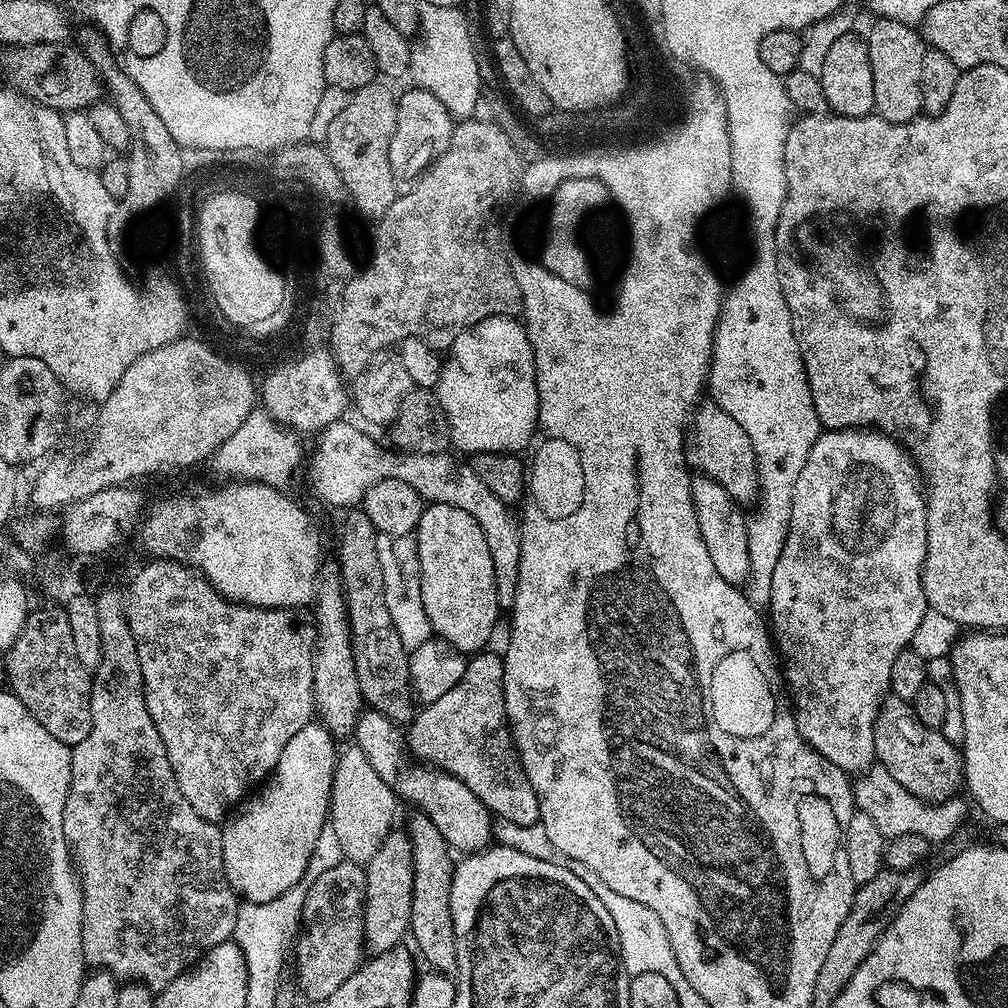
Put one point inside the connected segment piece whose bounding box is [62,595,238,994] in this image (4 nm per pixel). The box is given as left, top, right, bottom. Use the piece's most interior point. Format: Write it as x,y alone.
154,897

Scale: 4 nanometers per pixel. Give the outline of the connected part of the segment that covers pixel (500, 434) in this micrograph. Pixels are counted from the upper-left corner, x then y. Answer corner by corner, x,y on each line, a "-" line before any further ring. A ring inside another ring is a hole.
495,316
468,328
452,347
447,349
447,358
440,369
440,380
434,388
440,400
440,409
448,423
451,447
461,448
471,454
507,453
520,454
523,448
533,443
538,427
538,390
536,389
536,363
532,353
532,336
520,325
519,319
510,316

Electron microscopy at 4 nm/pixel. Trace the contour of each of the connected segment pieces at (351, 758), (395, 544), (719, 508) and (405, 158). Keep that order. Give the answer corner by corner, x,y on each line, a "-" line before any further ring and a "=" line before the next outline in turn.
349,746
344,753
340,752
335,761
332,774
332,798
330,801
330,832
336,835
336,844
341,848
343,859
353,860
355,864
367,865
369,860
378,854
382,842
393,831
392,819
396,816
396,796
392,793
393,785
380,777
374,768
371,758
360,748
=
385,536
380,549
380,569
384,575
384,598
386,610
390,612
390,622
405,650
416,649
433,639
434,633
426,618
420,593
420,563
416,549
416,537
=
705,474
692,476
692,501
698,518
698,530
702,530
702,542
706,542
706,550
718,574
722,574
722,578
726,578
733,585
739,585
750,574
748,570
748,525
745,513
740,513
741,505
732,498
715,477
=
419,86
409,92
399,93
396,102
396,129
390,138
390,166
397,181
415,181
431,168
450,146
454,118
431,93

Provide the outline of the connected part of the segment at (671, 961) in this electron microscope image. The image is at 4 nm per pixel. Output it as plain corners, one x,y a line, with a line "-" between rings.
579,862
576,864
576,872
580,872
579,883
606,906
612,919
611,927
614,929
615,943
619,945
618,956
621,961
637,960
656,964
656,968
660,968
660,973
664,972
662,978
666,978
666,982
676,980
676,976
683,976
678,966
678,958
674,958
674,950
668,952
670,938
666,934
666,926
660,921
658,914
650,910
650,906
639,902
625,902
617,892
610,890
610,886
606,886
606,882
602,882
602,878
598,878
598,874
594,874
594,870
590,870
590,866
580,868

